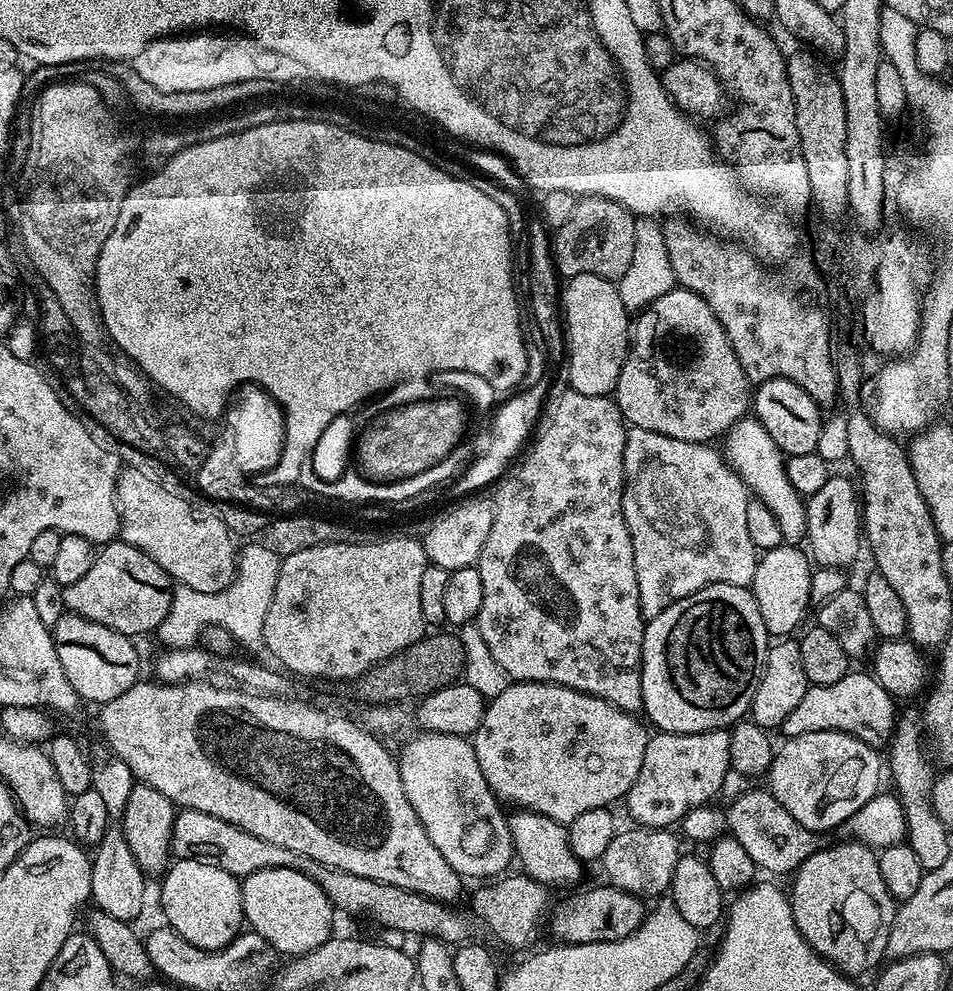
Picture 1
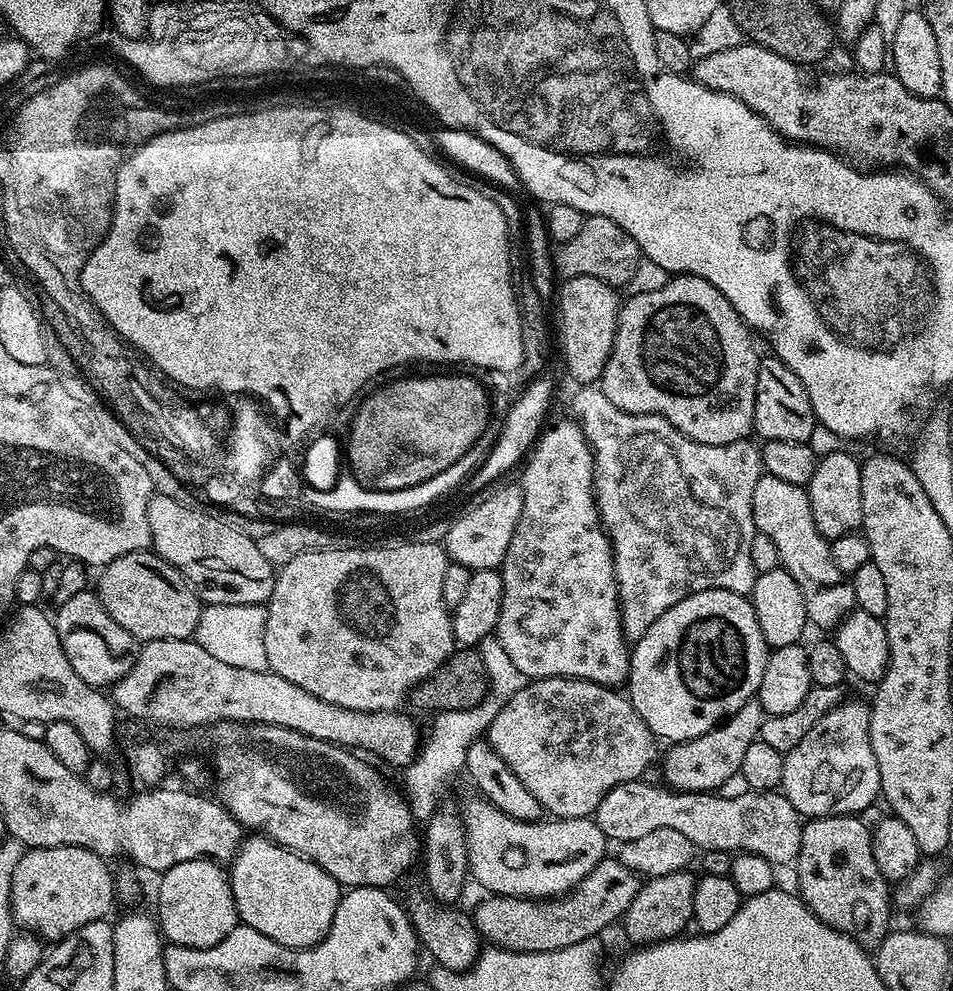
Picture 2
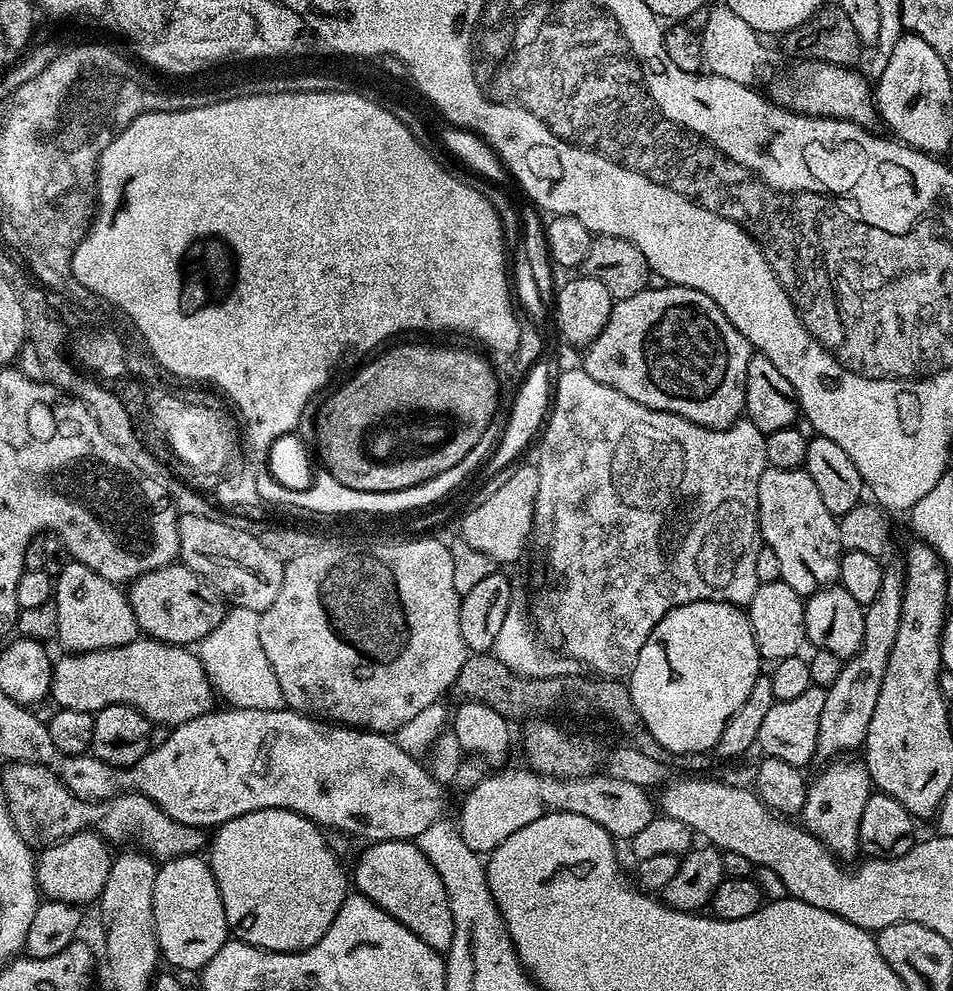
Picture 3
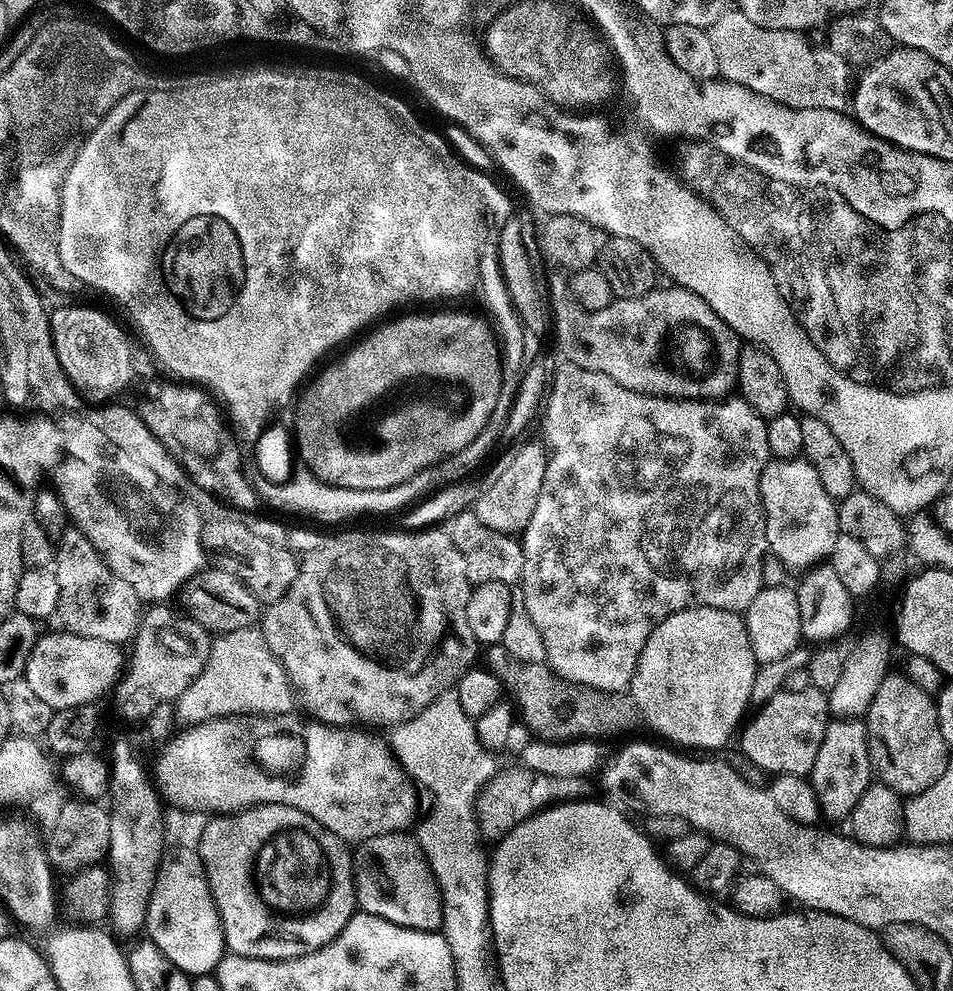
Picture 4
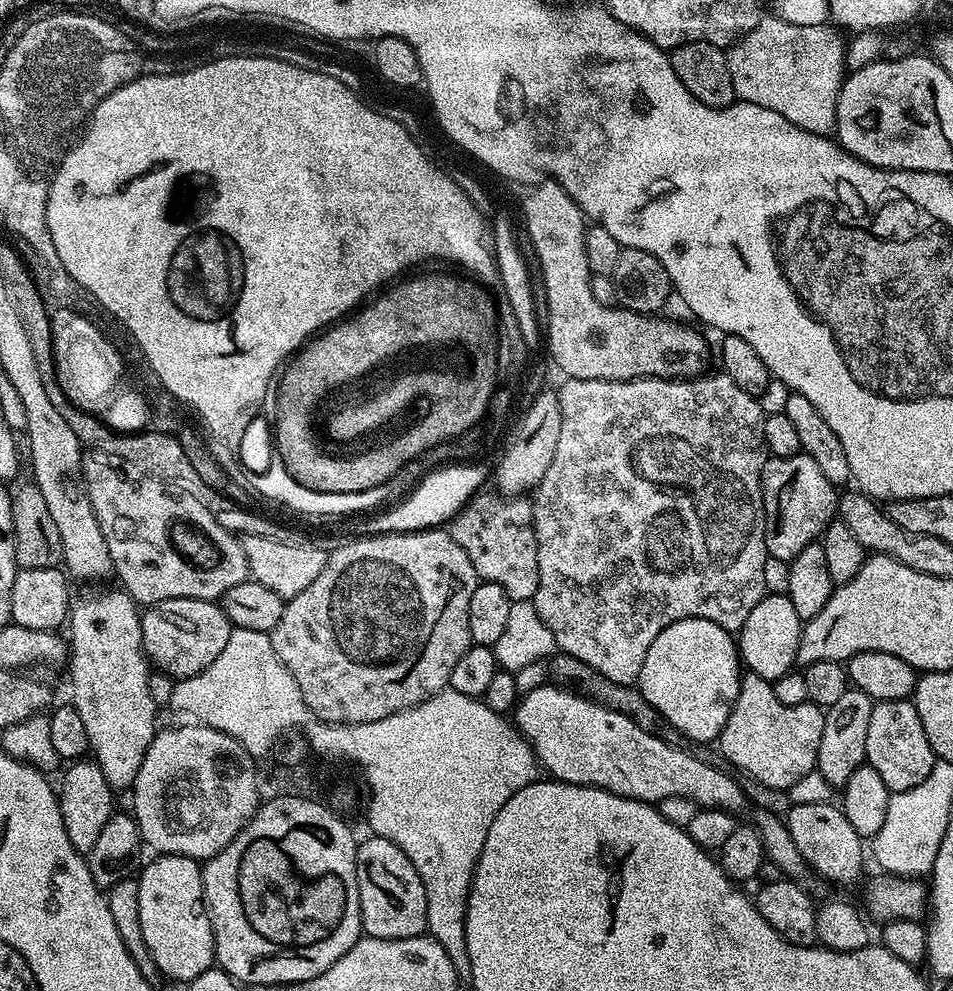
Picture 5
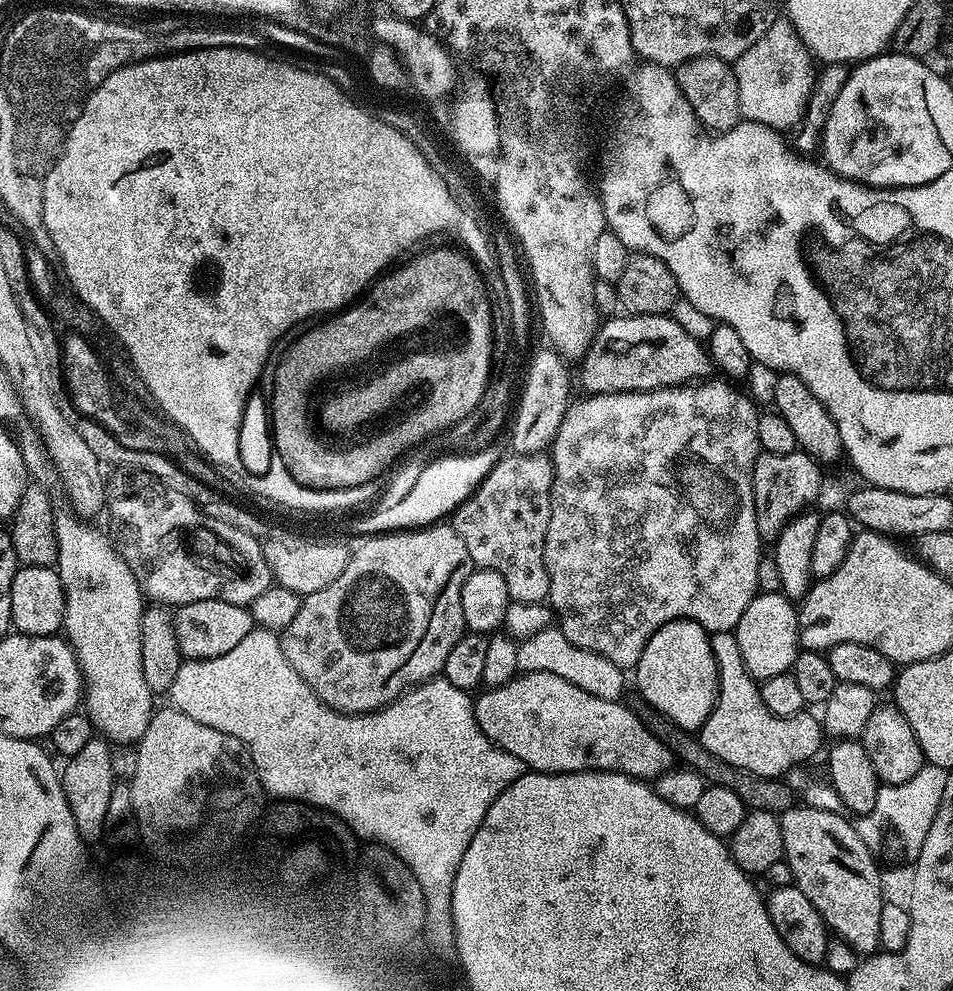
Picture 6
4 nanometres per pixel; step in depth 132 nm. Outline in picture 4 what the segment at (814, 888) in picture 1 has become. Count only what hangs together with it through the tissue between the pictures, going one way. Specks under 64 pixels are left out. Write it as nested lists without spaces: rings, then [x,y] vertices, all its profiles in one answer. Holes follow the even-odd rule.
[[[829,719],[826,738],[822,738],[822,746],[818,746],[818,758],[814,758],[810,779],[821,813],[832,820],[847,821],[854,806],[858,806],[858,798],[862,798],[874,780],[872,759],[868,753],[868,725],[863,719]]]

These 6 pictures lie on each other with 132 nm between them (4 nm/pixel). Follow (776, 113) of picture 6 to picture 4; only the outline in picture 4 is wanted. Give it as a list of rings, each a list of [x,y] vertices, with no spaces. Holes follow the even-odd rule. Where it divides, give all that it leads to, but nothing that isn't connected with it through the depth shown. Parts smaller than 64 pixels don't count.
[[[739,10],[725,12],[723,18],[712,25],[710,33],[715,53],[718,54],[719,75],[727,83],[746,86],[746,90],[754,90],[754,94],[770,98],[787,108],[801,108],[802,110],[817,108],[844,112],[849,107],[850,65],[827,43],[815,44],[810,37],[803,36],[795,27],[790,30],[770,30],[766,26],[758,26],[758,22],[750,22],[750,18],[746,18],[746,14]]]

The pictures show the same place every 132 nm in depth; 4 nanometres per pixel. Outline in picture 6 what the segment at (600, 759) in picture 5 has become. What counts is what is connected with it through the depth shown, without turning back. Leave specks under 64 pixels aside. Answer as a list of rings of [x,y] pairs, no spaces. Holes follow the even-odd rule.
[[[526,672],[517,674],[504,685],[489,687],[475,697],[476,724],[492,744],[514,754],[533,772],[621,772],[636,780],[655,781],[657,776],[673,767],[671,750],[659,741],[635,716],[633,709],[624,702],[594,698],[578,686],[558,678],[558,674]]]

